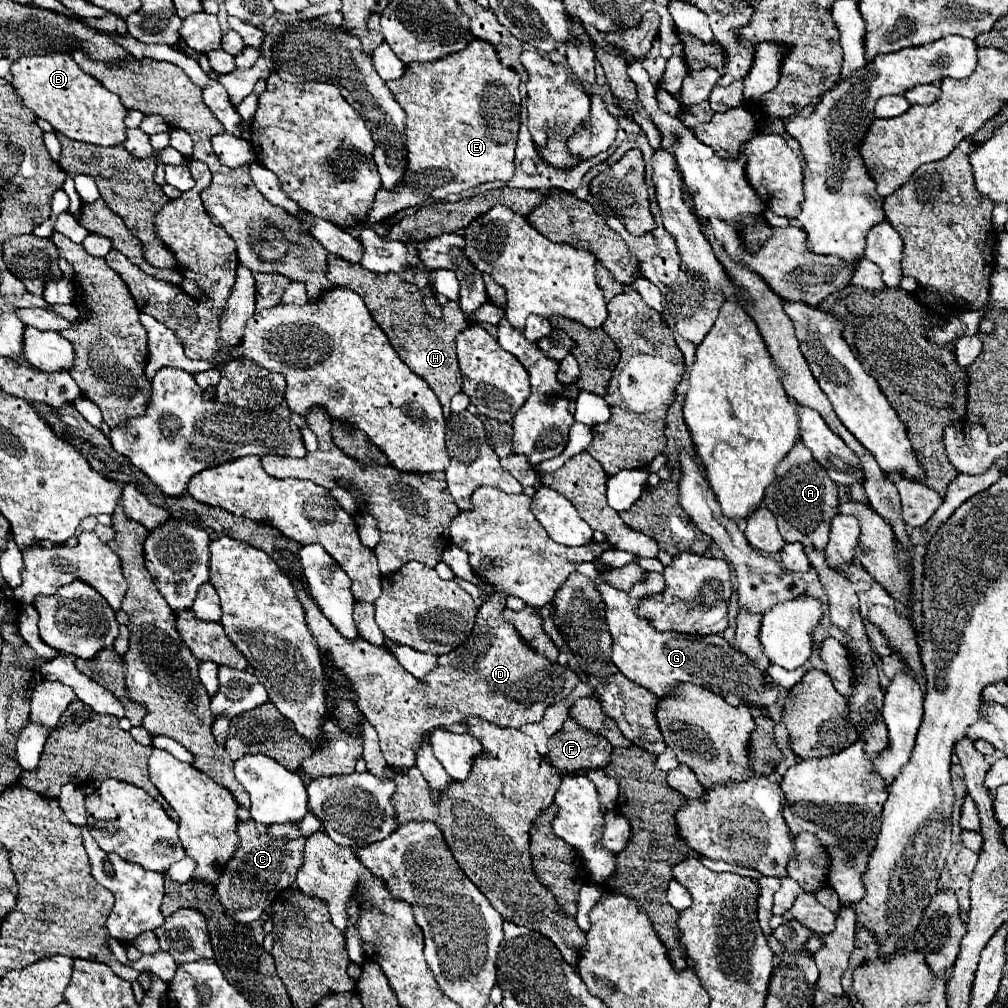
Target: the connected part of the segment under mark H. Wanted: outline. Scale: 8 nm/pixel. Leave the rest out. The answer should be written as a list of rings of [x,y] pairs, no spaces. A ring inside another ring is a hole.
[[[336,255],[328,257],[328,279],[334,285],[344,285],[362,297],[368,311],[372,313],[372,319],[388,335],[392,347],[398,351],[402,361],[416,375],[430,381],[430,387],[434,389],[444,407],[444,417],[448,417],[450,399],[462,391],[462,373],[456,359],[456,337],[469,324],[458,303],[448,300],[446,305],[440,307],[442,309],[440,319],[430,317],[424,311],[422,303],[424,295],[414,283],[402,281],[398,273],[374,273],[362,269],[362,265],[348,263],[346,259]],[[440,323],[444,325],[444,329],[440,329]]]

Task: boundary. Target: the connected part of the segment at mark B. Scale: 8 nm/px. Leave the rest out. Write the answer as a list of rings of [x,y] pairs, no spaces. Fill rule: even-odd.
[[[44,55],[44,57],[20,57],[12,63],[12,85],[22,97],[24,105],[46,119],[56,131],[64,133],[74,141],[92,145],[122,145],[126,141],[126,113],[120,97],[106,91],[94,77],[86,75],[72,55]]]

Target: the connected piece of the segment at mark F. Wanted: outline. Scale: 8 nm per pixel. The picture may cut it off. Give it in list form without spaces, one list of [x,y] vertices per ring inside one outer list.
[[[568,719],[568,721],[564,721],[564,727],[558,733],[554,733],[554,737],[550,737],[550,741],[548,741],[548,763],[558,773],[574,773],[574,771],[582,771],[582,769],[584,771],[602,769],[608,765],[610,751],[612,751],[612,745],[604,737],[594,735],[592,731],[586,731],[576,721]]]

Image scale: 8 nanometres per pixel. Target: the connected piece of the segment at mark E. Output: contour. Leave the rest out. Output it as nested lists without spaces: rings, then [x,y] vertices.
[[[474,39],[466,49],[446,55],[430,63],[410,63],[406,71],[396,81],[386,81],[388,89],[396,101],[406,111],[406,131],[408,131],[408,173],[404,183],[394,191],[380,189],[374,199],[374,209],[368,213],[362,225],[386,219],[402,209],[414,207],[426,199],[444,199],[450,193],[462,193],[486,181],[508,181],[514,175],[514,149],[520,129],[520,75],[500,63],[496,49]]]

